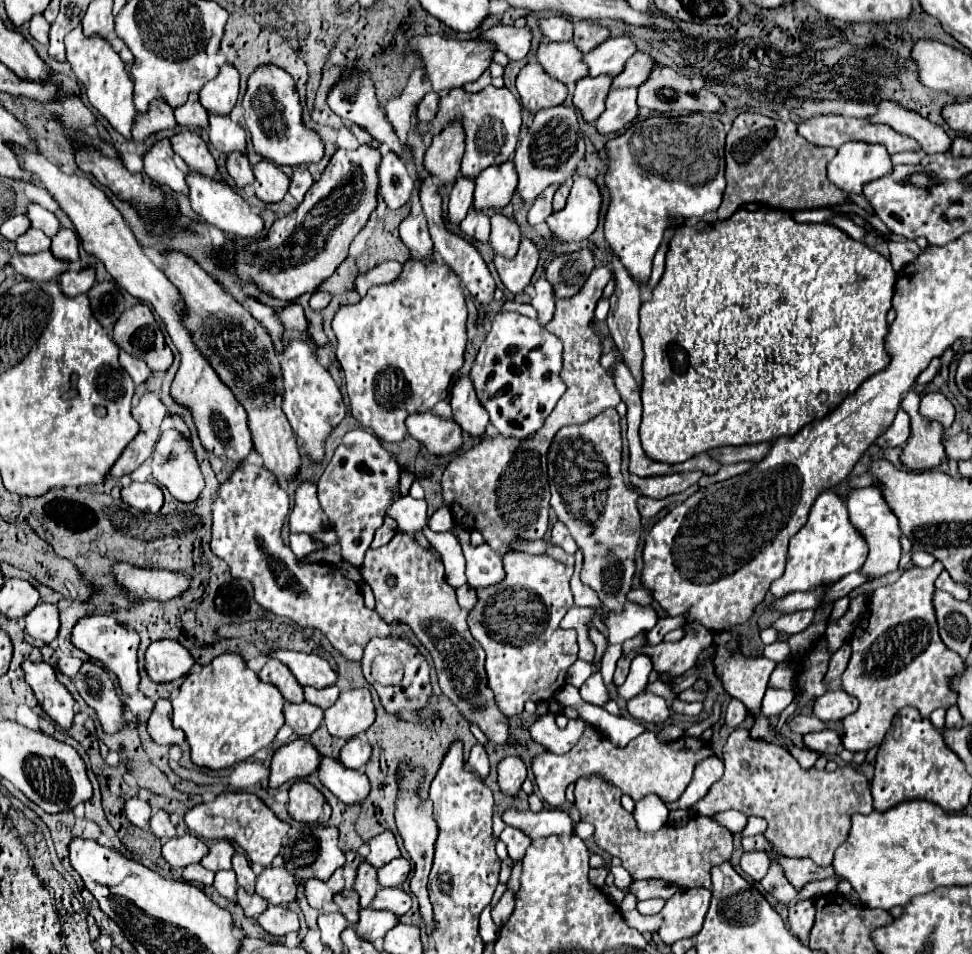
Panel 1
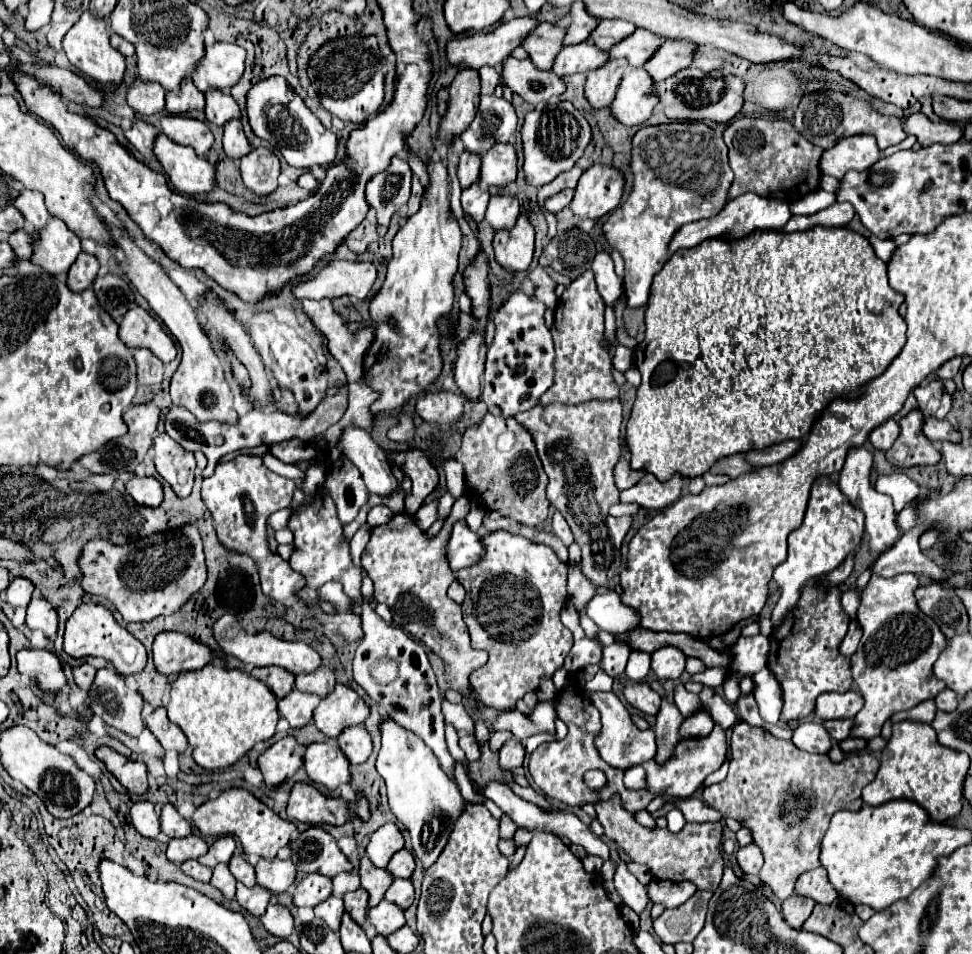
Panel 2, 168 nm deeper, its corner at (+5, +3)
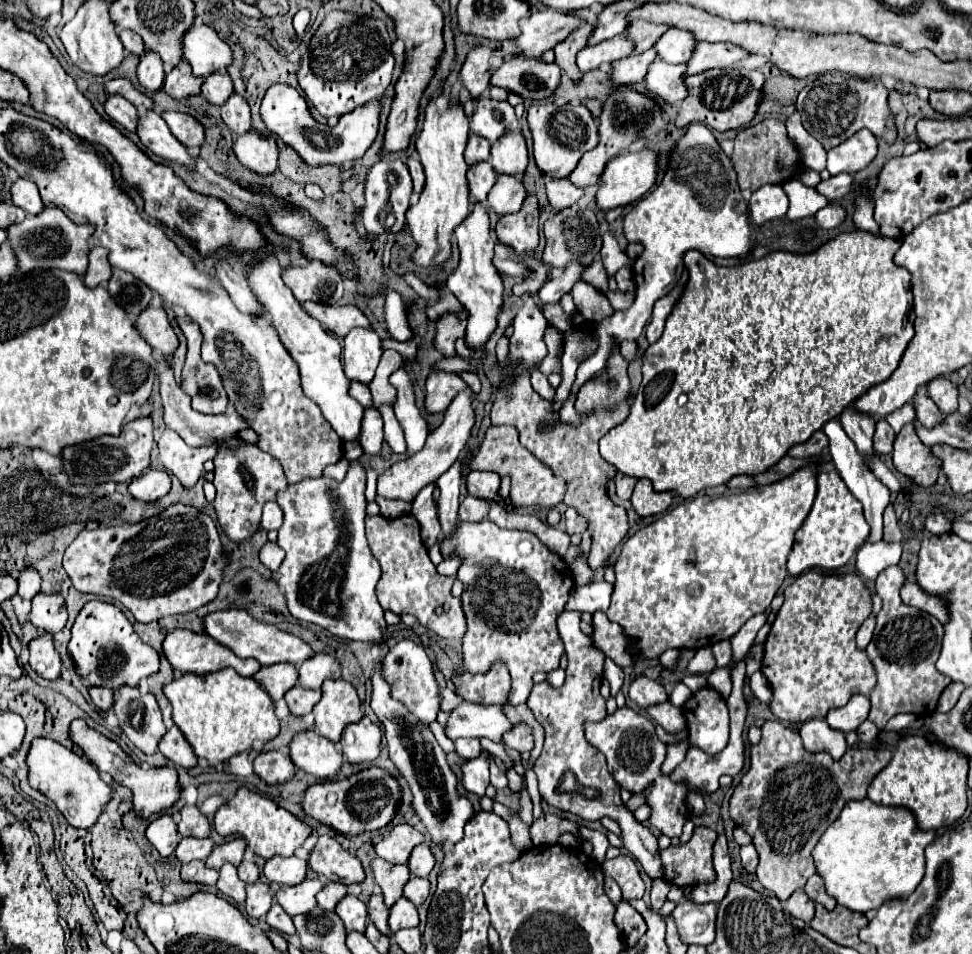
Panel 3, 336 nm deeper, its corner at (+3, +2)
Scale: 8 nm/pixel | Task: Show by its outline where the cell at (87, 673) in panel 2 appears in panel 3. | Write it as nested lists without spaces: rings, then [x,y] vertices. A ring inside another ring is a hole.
[[[93,687],[93,689],[89,689],[89,695],[91,695],[91,699],[93,699],[93,703],[95,703],[97,709],[107,711],[107,709],[113,707],[113,691]]]

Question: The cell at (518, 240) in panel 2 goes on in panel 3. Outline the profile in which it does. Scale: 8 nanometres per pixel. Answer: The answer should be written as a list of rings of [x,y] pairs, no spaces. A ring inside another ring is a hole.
[[[527,195],[527,199],[523,201],[523,207],[517,213],[499,217],[499,221],[495,225],[497,239],[505,245],[511,245],[517,253],[531,251],[539,243],[537,219],[539,219],[537,197]]]

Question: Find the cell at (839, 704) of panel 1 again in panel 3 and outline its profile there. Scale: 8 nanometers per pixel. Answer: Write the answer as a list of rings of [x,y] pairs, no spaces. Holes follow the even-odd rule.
[[[853,695],[845,707],[833,709],[827,715],[827,723],[837,731],[849,733],[855,731],[869,715],[869,697],[867,695]]]

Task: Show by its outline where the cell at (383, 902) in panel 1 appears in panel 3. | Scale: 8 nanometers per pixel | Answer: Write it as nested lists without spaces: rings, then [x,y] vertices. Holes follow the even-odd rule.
[[[413,877],[413,879],[409,879],[409,883],[405,885],[405,897],[407,897],[409,901],[413,901],[413,903],[419,907],[419,905],[427,899],[429,889],[431,889],[429,879],[419,879],[419,877]]]

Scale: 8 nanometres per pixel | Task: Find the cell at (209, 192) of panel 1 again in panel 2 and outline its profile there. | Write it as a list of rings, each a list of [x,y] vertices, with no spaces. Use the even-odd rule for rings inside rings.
[[[165,134],[155,142],[155,156],[165,168],[171,184],[183,194],[211,194],[217,184],[215,168],[205,158],[197,156],[195,150],[187,146],[167,140]]]

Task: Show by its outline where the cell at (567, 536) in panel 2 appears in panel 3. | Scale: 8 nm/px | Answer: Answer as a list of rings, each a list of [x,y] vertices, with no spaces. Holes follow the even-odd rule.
[[[569,507],[565,511],[565,519],[567,519],[567,533],[569,535],[583,533],[587,529],[587,525],[589,525],[589,521],[583,515],[579,515],[579,511],[575,507]]]

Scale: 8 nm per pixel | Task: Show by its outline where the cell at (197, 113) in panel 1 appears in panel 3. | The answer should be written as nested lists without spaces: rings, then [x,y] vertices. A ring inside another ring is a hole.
[[[181,59],[175,67],[171,67],[167,71],[163,89],[175,99],[183,99],[183,97],[189,97],[189,95],[199,95],[201,83],[203,83],[203,79],[193,75],[189,63],[185,63],[185,59]]]

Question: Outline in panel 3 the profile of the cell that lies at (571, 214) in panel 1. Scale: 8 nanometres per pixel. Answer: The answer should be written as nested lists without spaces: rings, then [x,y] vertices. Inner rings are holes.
[[[643,149],[643,151],[637,151],[637,153],[627,153],[627,155],[613,157],[607,163],[605,173],[601,177],[603,185],[597,191],[597,205],[601,209],[609,211],[613,207],[629,205],[629,203],[641,199],[657,181],[657,175],[659,175],[659,161],[657,159],[659,159],[659,153],[651,151],[651,149]]]

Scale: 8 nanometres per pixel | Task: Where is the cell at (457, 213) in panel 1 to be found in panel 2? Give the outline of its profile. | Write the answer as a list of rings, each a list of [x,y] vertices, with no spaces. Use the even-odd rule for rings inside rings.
[[[467,152],[461,154],[459,166],[457,166],[457,178],[459,178],[459,184],[463,190],[479,180],[479,162],[481,162],[479,156],[473,156]]]

